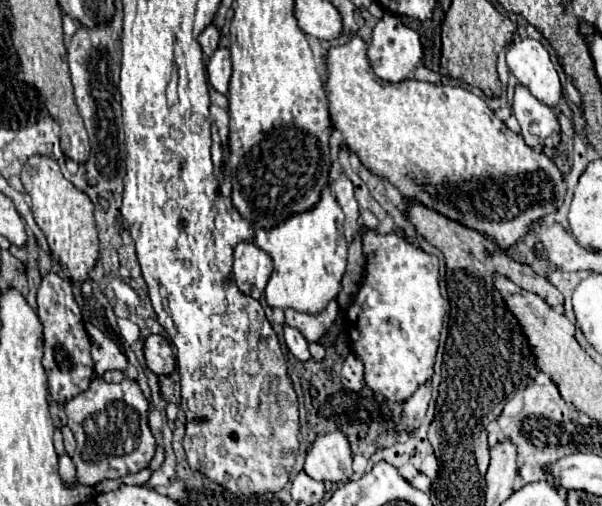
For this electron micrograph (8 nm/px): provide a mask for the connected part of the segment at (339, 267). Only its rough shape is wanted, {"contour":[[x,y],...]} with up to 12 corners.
{"contour":[[320,200],[256,246],[272,308],[320,314],[346,270],[344,214]]}

